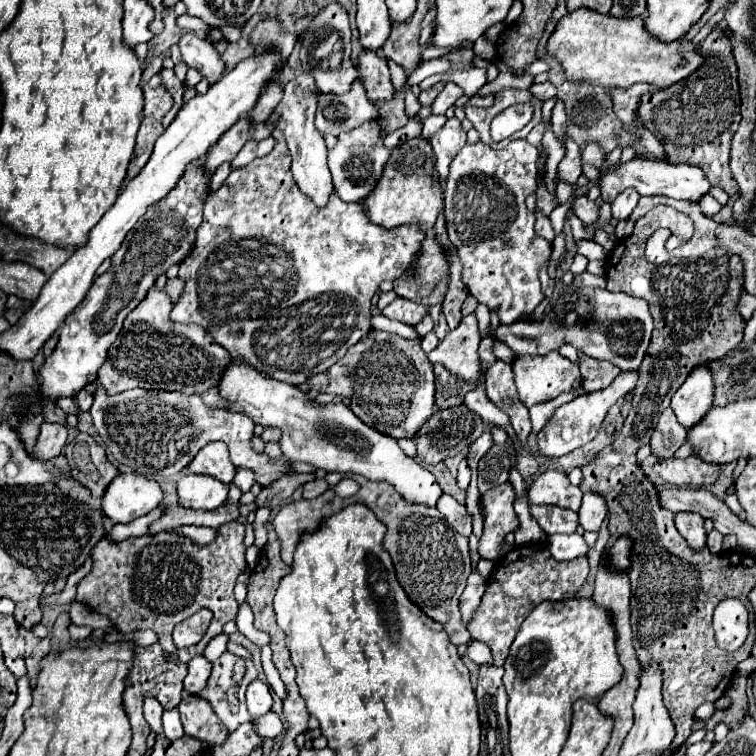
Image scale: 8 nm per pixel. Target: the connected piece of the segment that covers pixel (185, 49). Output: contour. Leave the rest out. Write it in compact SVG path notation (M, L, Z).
M189 31L179 39L179 49L181 49L183 61L189 67L195 67L203 77L207 77L207 81L211 85L217 79L221 79L225 65L221 61L221 55L217 53L217 49L207 39Z

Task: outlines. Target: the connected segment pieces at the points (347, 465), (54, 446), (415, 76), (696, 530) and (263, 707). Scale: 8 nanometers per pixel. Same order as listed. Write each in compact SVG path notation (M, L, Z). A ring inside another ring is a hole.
M231 363L225 369L225 375L219 383L221 397L229 399L231 411L241 411L249 415L255 423L263 427L279 427L281 441L279 447L283 455L293 459L321 459L323 471L341 471L341 473L359 473L371 481L385 481L395 487L395 491L407 503L421 503L427 507L437 507L437 499L441 497L441 487L431 471L421 467L413 457L407 457L397 441L391 435L383 435L373 427L367 427L361 419L353 415L349 407L343 403L327 403L321 405L307 397L307 393L299 391L289 383L281 383L275 379L267 379L259 375L249 365Z
M45 421L41 425L41 435L37 443L37 457L51 459L53 455L59 455L67 443L67 427L63 423L49 423Z
M446 57L422 61L415 69L407 72L407 83L412 86L419 84L425 78L439 73L444 73L450 69L450 61Z
M675 513L675 527L693 549L701 549L705 545L707 533L703 529L703 517L701 515L697 515L697 513Z
M255 679L249 687L247 687L247 709L251 713L253 719L263 717L265 713L269 713L273 707L273 695L267 683Z

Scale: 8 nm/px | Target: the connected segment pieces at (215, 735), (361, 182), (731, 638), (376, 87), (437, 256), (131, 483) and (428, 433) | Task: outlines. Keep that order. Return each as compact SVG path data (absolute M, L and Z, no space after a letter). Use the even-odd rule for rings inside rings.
M185 693L177 709L181 713L185 735L191 735L195 739L201 739L201 741L213 743L213 745L225 743L229 731L221 723L221 719L215 715L209 701L201 699L199 695Z
M373 121L363 123L361 127L349 131L349 133L341 133L337 145L329 151L329 169L333 173L333 183L337 189L337 195L345 201L365 201L369 197L369 193L375 189L377 181L383 175L385 163L389 159L389 151L383 145L383 139L377 135L377 127L373 127Z
M723 599L715 609L713 629L717 645L725 651L735 651L749 633L749 611L737 599Z
M363 49L357 59L357 71L359 79L367 91L367 97L371 101L381 101L381 99L391 99L393 97L393 85L391 85L391 75L385 59L381 59L375 51Z
M435 233L425 237L421 249L413 275L397 279L395 293L417 303L435 305L443 301L449 285L449 251L439 243Z
M121 473L107 487L101 509L113 523L129 523L147 515L163 501L163 489L157 481L137 473Z
M465 405L435 411L413 437L413 443L417 447L417 459L421 459L427 465L445 461L447 457L453 457L453 455L465 451L483 433L483 429L485 429L485 425L483 425L481 417L475 415L473 411L469 411Z

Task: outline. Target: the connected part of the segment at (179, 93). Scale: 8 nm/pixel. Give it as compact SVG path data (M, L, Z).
M161 69L161 81L163 81L163 87L173 95L173 109L163 117L163 127L169 127L169 123L175 119L175 115L179 113L181 105L183 105L183 91L185 91L185 85L183 81L177 79L177 75L173 73L173 69Z

